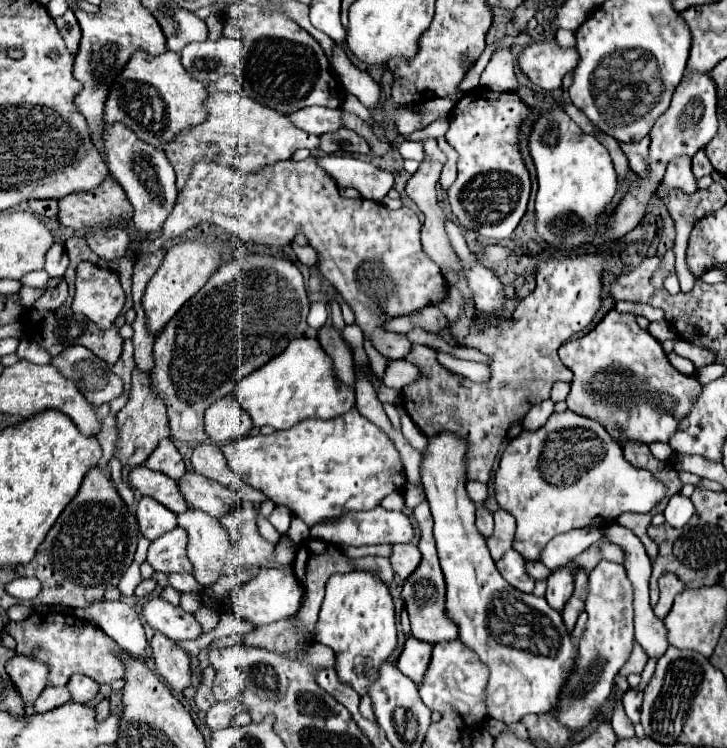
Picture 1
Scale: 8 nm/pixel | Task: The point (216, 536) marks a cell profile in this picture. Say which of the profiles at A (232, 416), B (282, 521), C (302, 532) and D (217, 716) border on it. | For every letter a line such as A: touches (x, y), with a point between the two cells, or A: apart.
A: apart
B: apart
C: apart
D: apart

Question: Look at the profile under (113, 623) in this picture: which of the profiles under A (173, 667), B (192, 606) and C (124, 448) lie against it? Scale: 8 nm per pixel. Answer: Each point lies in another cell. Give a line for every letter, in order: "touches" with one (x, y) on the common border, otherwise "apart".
A: touches (148, 647)
B: apart
C: apart

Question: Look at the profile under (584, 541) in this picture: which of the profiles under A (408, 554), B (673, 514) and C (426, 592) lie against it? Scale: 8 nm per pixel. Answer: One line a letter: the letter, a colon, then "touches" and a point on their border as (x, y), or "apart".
A: apart
B: apart
C: apart

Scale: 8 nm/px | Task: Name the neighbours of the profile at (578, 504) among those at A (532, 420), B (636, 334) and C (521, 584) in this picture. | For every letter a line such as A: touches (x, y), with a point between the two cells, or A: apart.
A: touches (540, 426)
B: touches (596, 421)
C: touches (518, 553)

